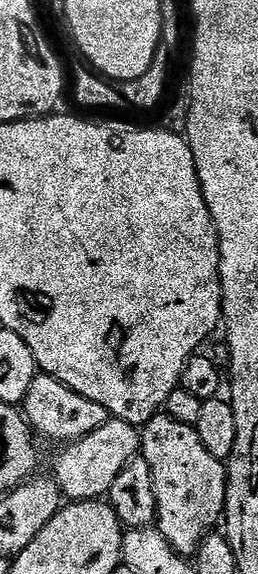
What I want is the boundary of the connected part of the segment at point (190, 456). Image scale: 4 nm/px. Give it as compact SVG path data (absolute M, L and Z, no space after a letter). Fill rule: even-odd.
M167 413L154 416L142 428L142 457L150 465L150 473L154 473L154 497L158 497L156 523L162 537L170 541L170 545L179 555L195 556L196 550L208 535L213 534L221 526L226 505L226 485L228 484L228 468L225 460L214 457L206 445L202 445L202 437L198 437L195 427L182 425L182 421L174 421Z

